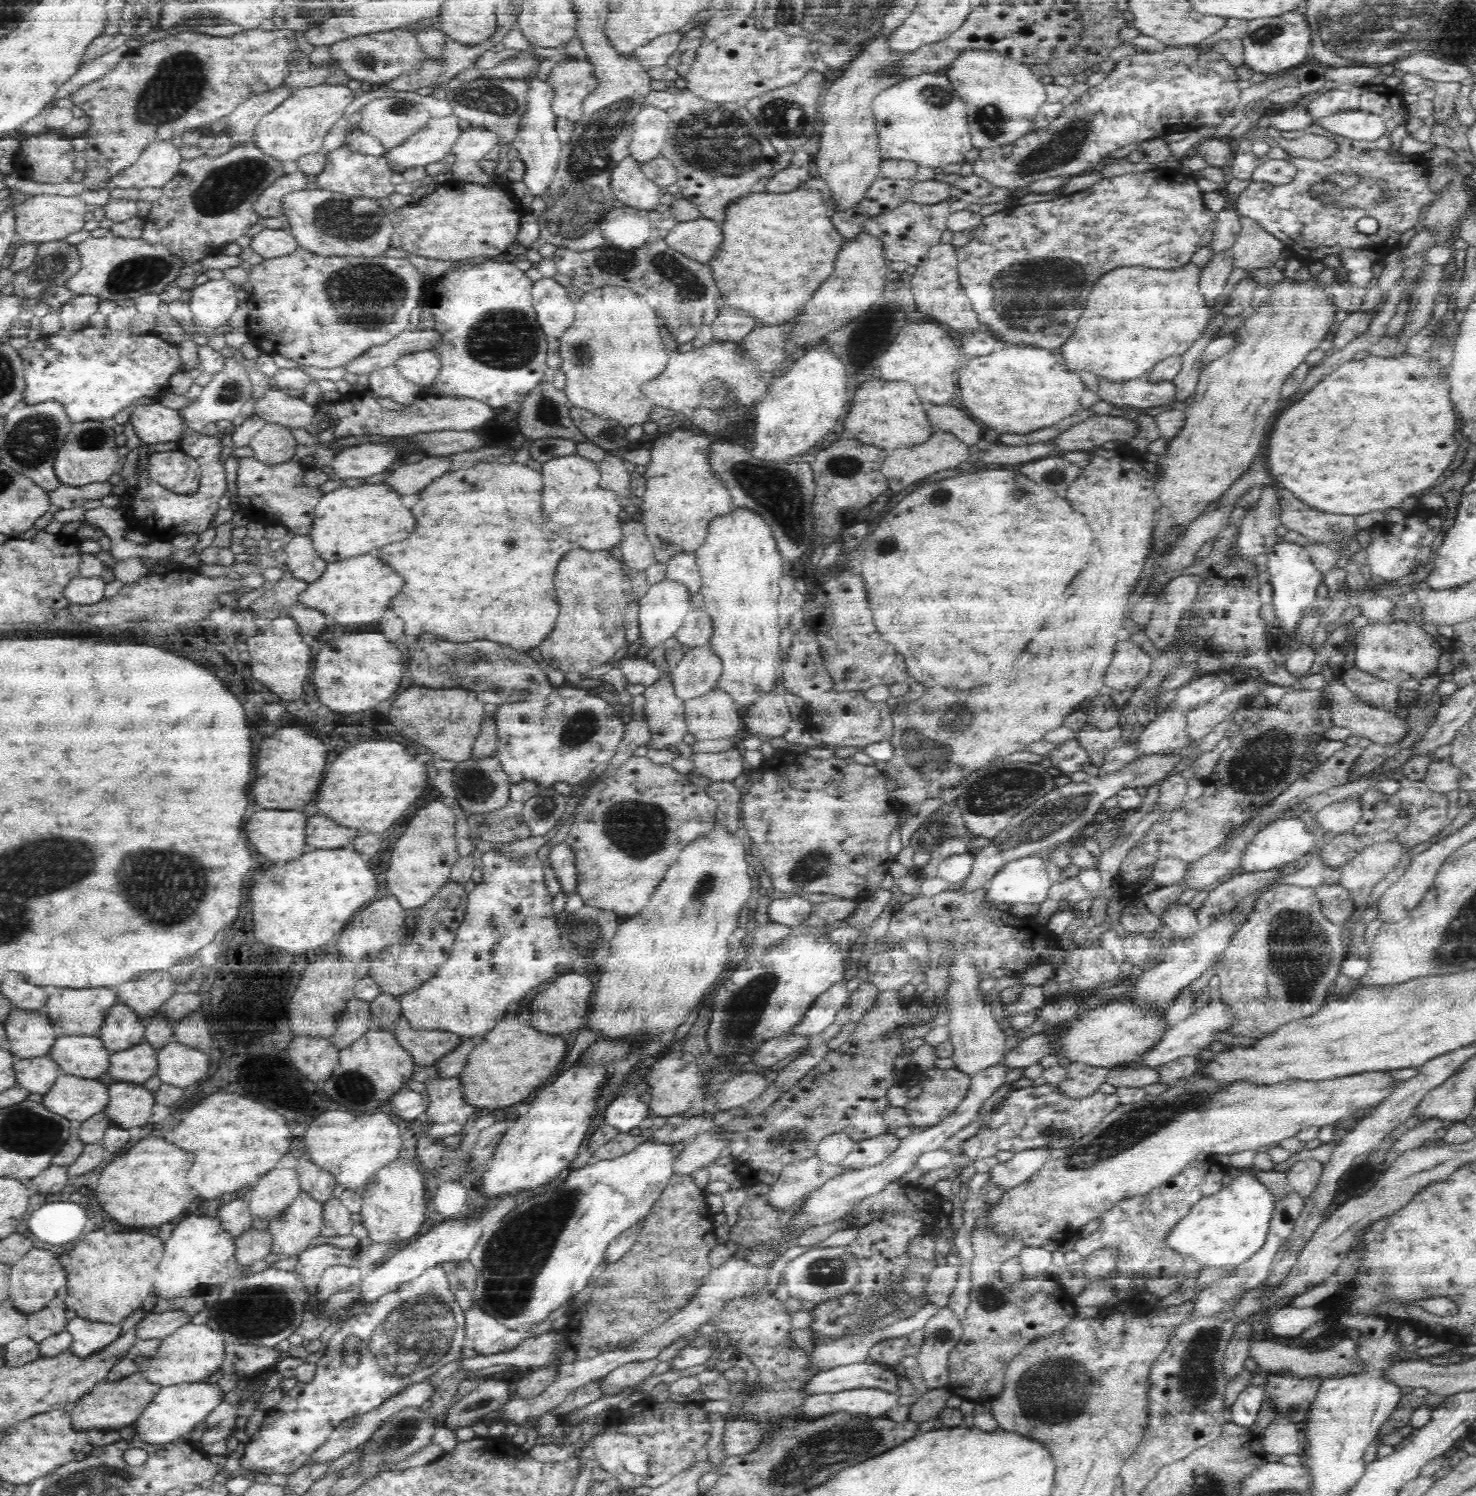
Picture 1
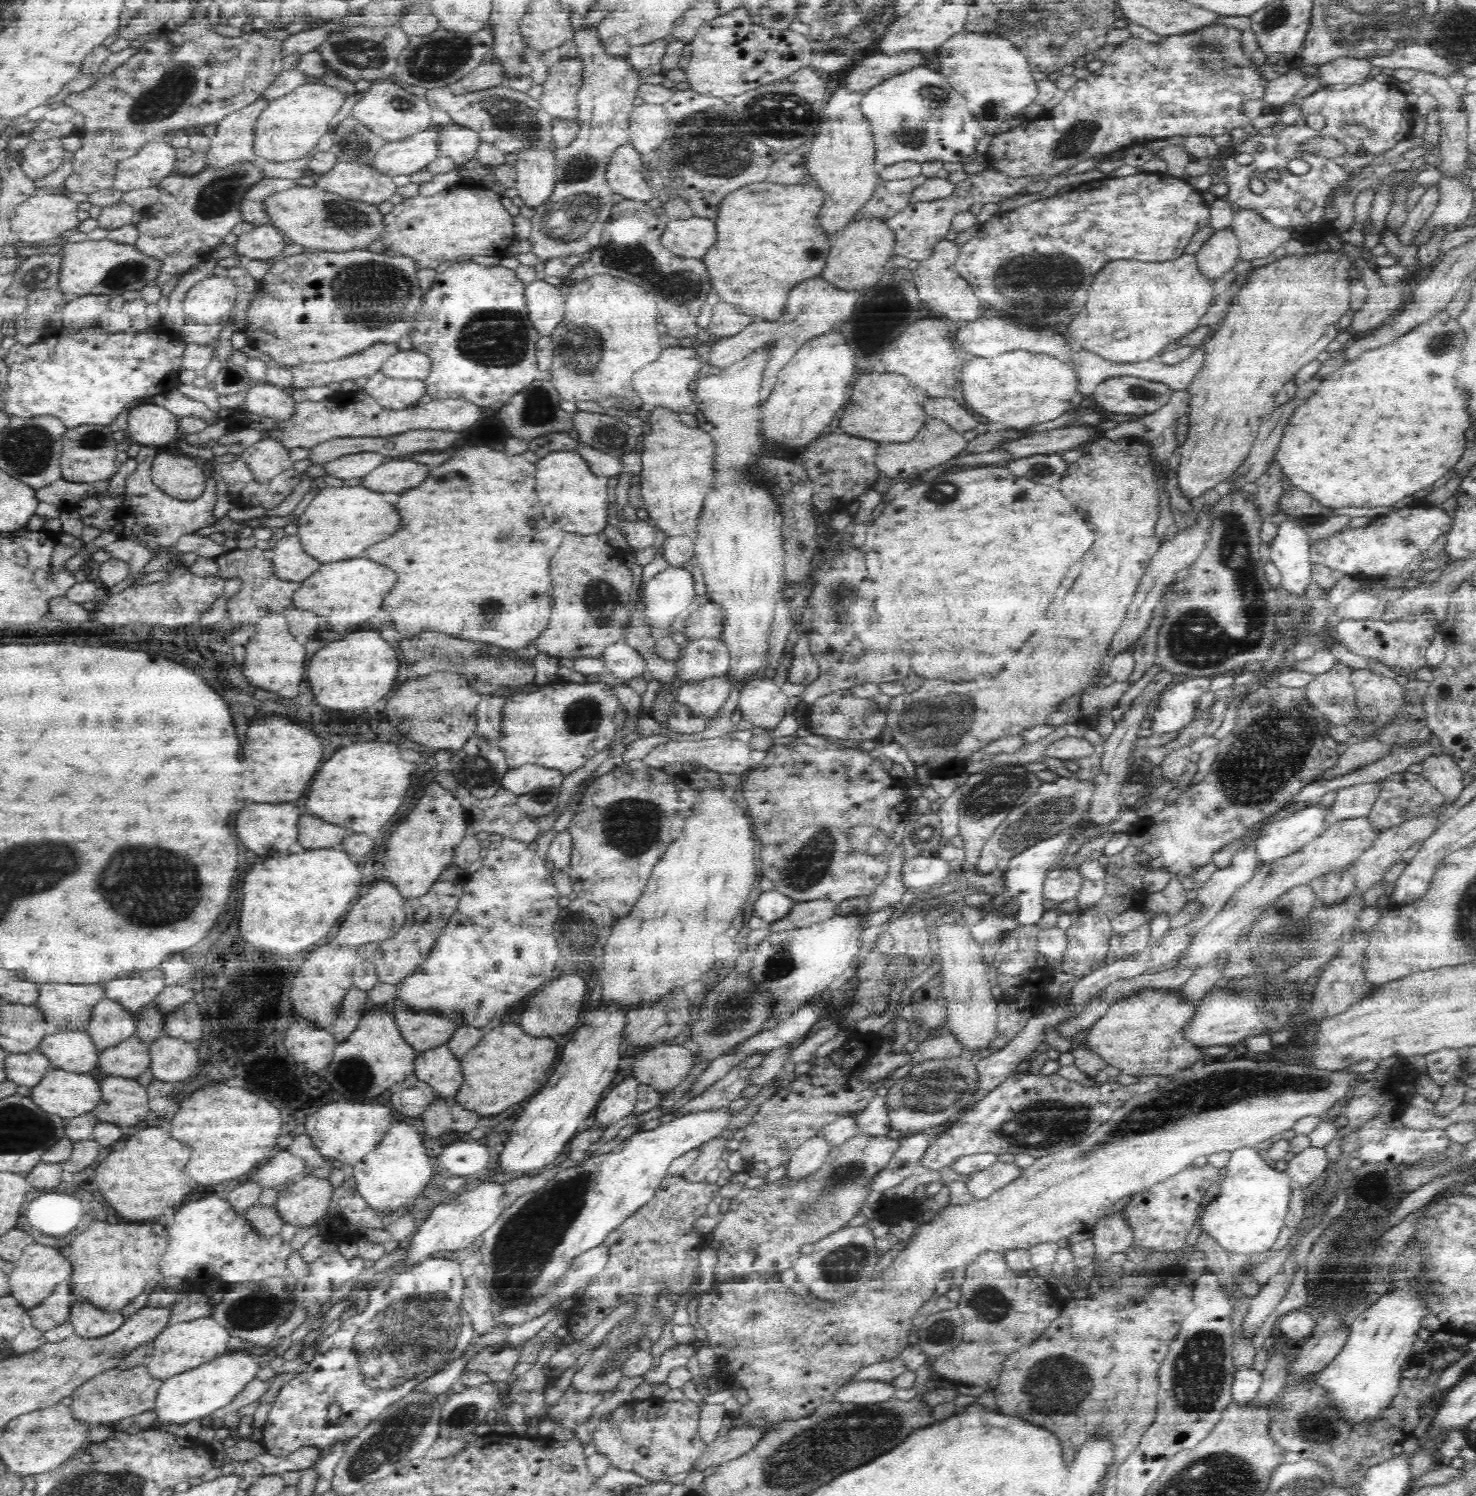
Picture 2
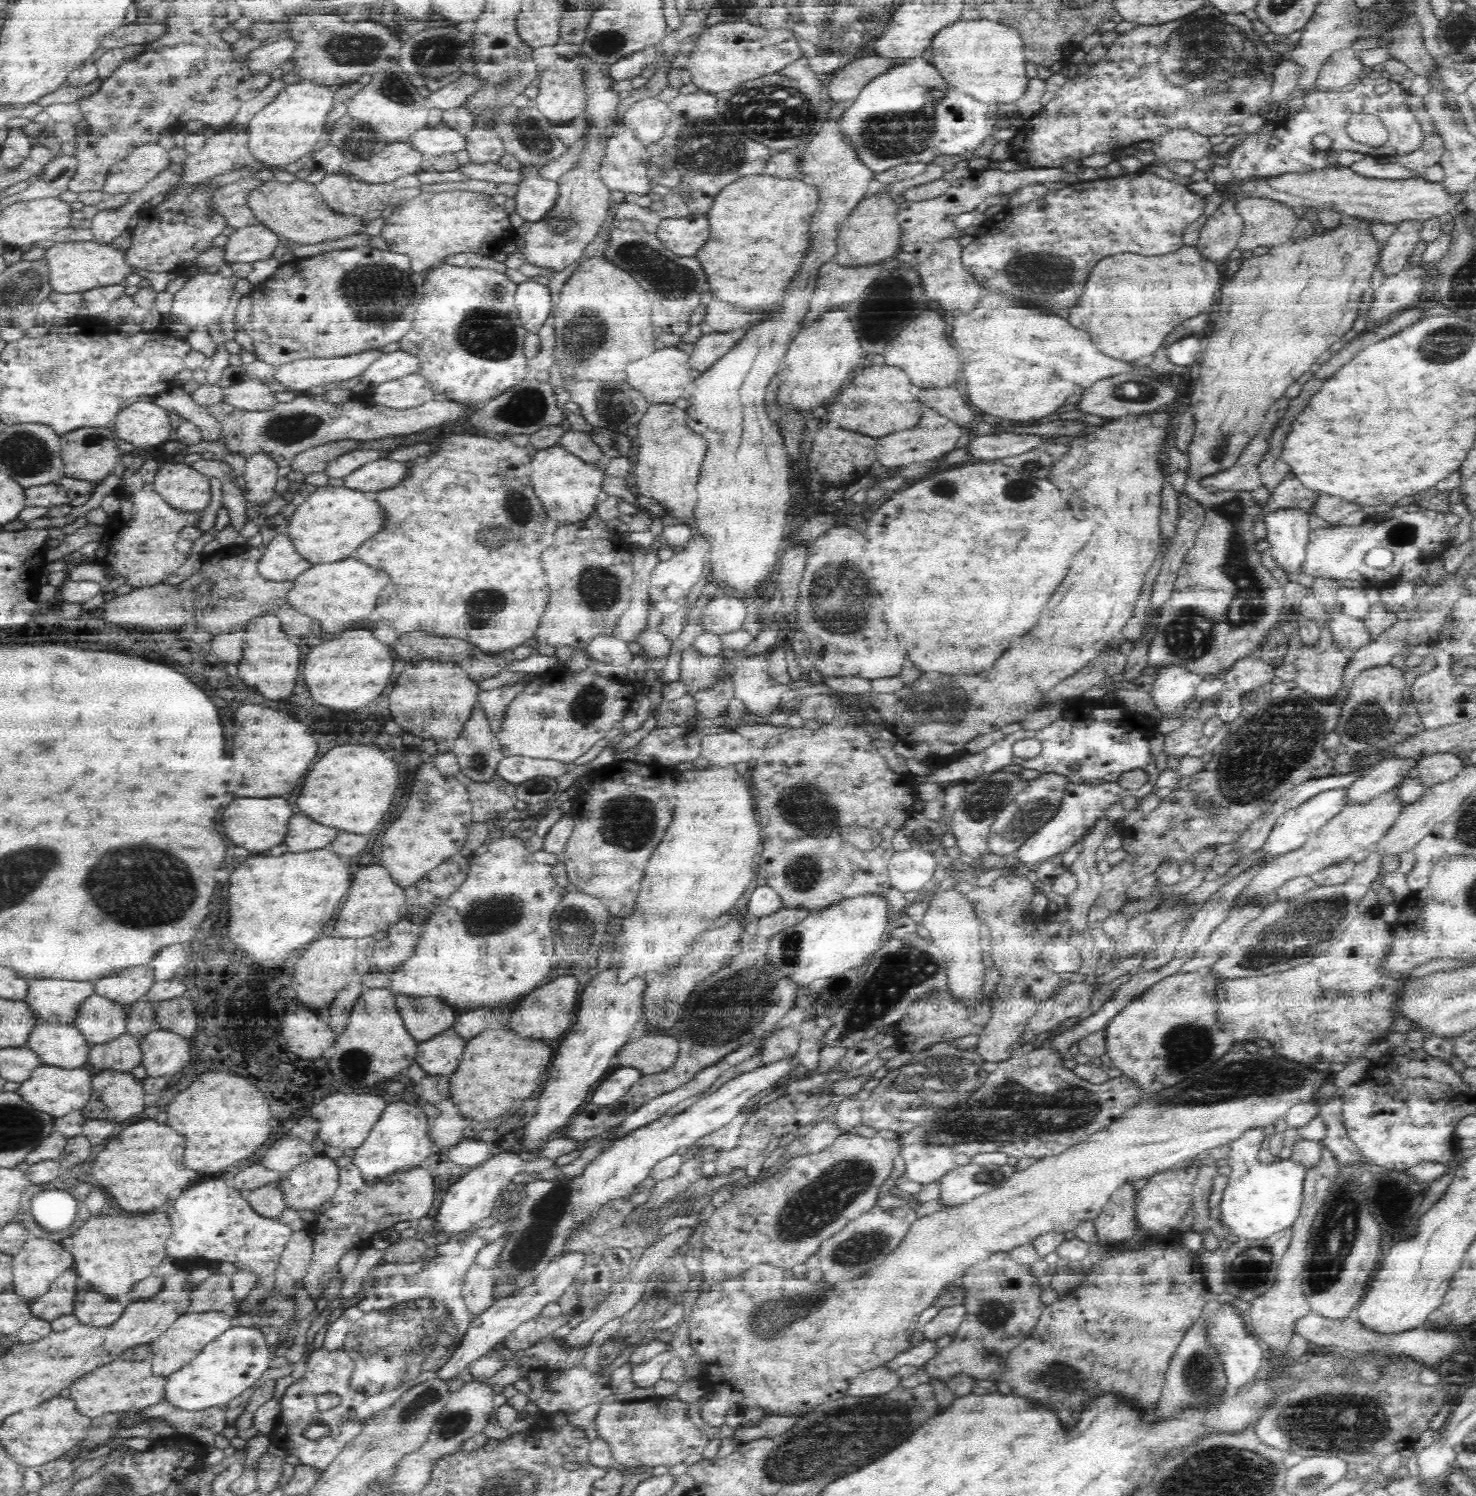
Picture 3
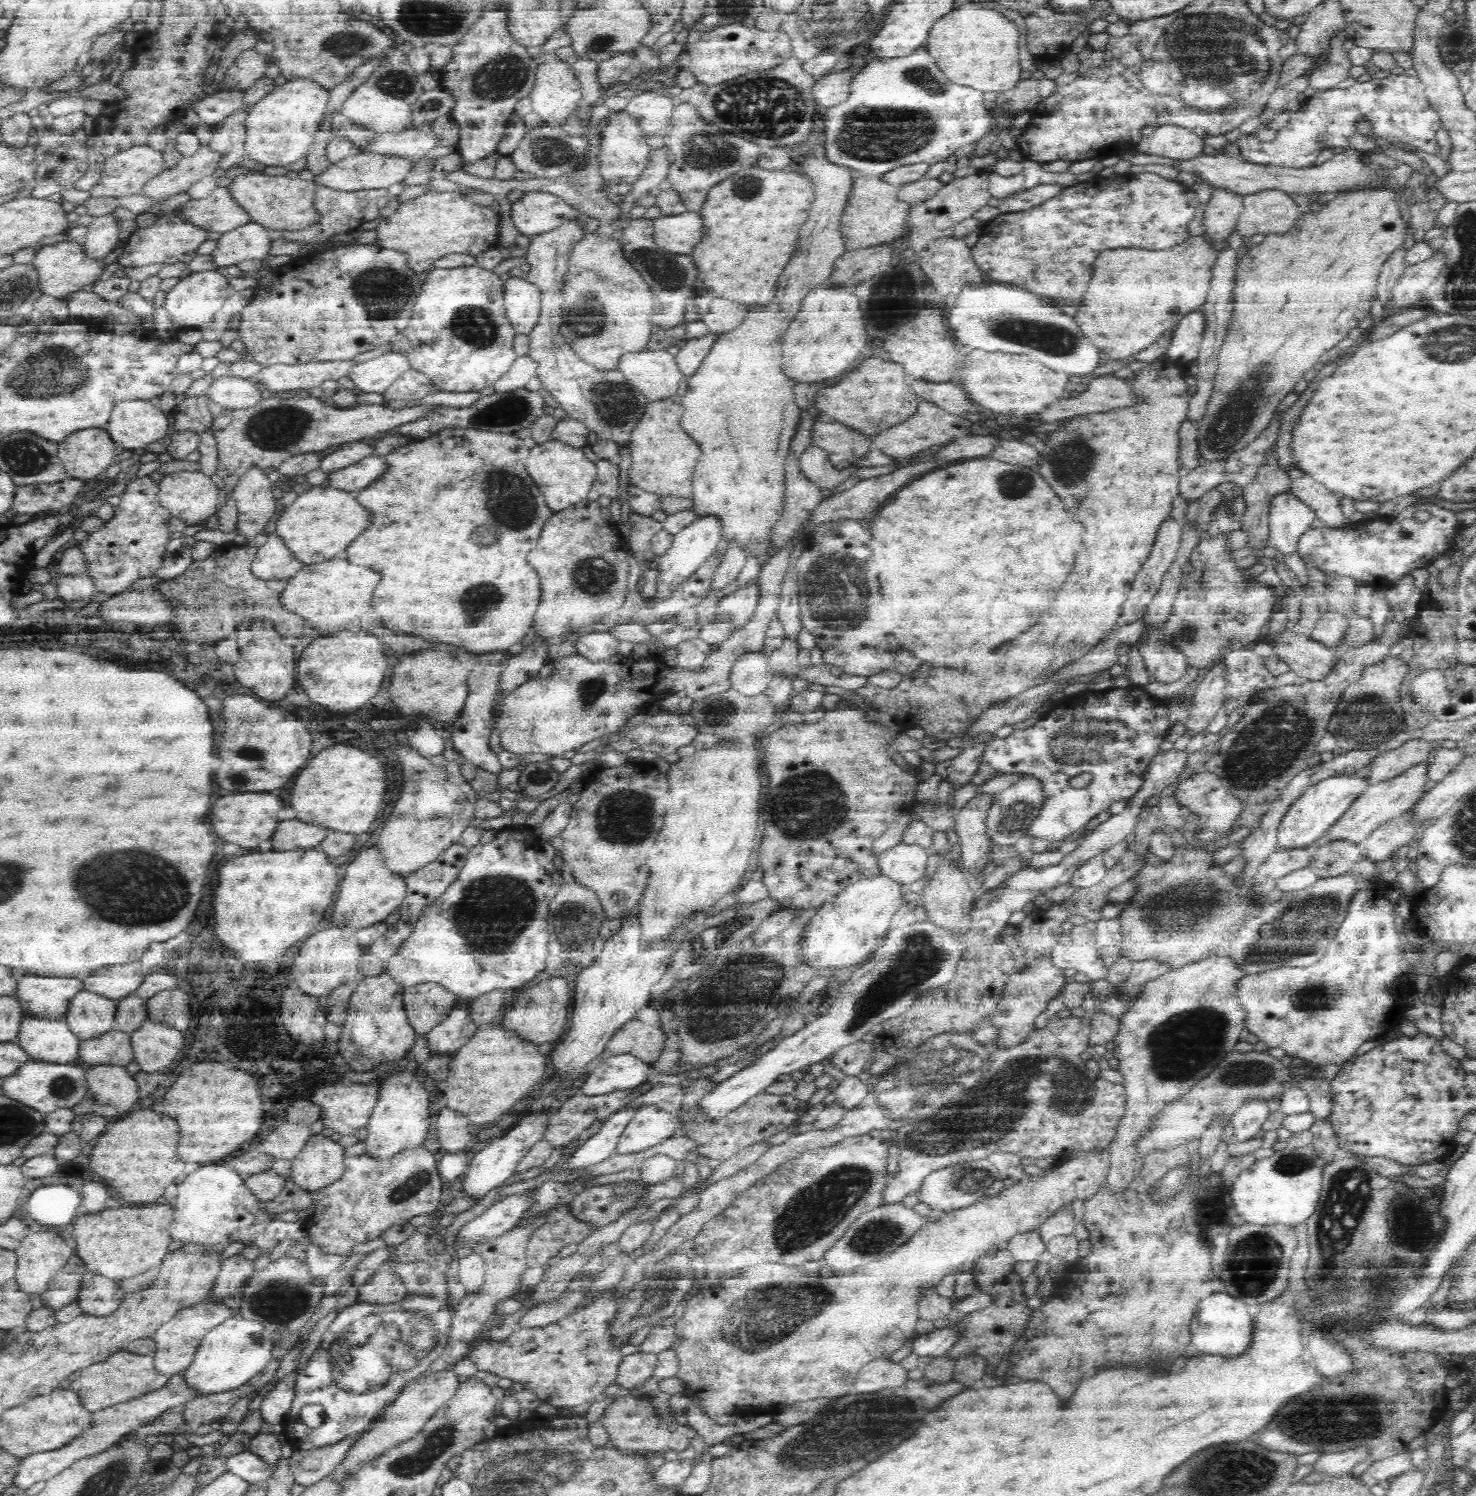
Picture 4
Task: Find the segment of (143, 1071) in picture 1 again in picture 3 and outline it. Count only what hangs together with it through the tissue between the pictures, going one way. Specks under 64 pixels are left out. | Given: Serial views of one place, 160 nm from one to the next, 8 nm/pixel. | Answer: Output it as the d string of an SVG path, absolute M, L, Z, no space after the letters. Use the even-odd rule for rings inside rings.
M124 1032L102 1044L90 1045L87 1062L99 1069L128 1072L140 1065L140 1060L139 1040Z

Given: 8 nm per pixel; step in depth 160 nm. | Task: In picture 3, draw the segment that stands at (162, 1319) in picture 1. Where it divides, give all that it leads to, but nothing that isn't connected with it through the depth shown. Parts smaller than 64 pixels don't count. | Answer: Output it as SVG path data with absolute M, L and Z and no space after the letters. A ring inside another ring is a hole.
M216 1273L200 1281L192 1294L189 1312L206 1312L209 1309L223 1310L226 1304L237 1302L232 1286L232 1274Z

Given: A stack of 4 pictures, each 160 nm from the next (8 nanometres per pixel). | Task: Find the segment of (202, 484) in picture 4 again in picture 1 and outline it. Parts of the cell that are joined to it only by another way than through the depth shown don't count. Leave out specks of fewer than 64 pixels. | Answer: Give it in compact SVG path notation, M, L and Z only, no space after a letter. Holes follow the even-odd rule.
M181 450L152 453L148 463L149 476L175 496L199 490L202 468L194 457Z

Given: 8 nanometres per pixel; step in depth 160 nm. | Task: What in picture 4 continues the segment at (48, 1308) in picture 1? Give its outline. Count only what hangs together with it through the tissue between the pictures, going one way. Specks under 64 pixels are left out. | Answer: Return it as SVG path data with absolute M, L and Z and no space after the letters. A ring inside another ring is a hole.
M79 1253L70 1255L50 1281L48 1290L41 1293L41 1302L57 1310L68 1302L76 1301L86 1271L86 1264Z

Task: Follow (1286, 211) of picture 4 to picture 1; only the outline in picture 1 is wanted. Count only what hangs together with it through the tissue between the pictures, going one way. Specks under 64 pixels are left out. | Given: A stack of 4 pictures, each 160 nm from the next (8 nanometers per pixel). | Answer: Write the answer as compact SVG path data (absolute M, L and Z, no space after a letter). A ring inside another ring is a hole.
M1239 215L1239 219L1241 229L1231 244L1235 266L1241 270L1273 266L1286 247L1284 241L1250 216Z

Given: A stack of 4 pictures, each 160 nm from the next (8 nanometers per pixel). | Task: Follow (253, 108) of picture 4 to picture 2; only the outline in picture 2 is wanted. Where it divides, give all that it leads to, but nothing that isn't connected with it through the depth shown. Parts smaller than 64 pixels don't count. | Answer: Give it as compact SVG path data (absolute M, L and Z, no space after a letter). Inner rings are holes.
M304 83L280 98L270 101L260 112L254 128L253 151L270 162L281 163L309 156L318 141L329 133L332 117L344 103L340 91L319 83Z

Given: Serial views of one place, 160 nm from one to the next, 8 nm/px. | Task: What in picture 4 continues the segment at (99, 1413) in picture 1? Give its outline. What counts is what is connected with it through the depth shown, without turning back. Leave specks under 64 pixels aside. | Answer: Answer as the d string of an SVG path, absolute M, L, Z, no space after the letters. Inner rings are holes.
M124 1348L114 1352L107 1360L97 1361L88 1367L76 1370L68 1376L65 1384L70 1384L70 1388L76 1388L75 1392L80 1392L80 1396L84 1396L84 1407L94 1413L160 1389L168 1378L168 1375L156 1371L152 1357L136 1354Z

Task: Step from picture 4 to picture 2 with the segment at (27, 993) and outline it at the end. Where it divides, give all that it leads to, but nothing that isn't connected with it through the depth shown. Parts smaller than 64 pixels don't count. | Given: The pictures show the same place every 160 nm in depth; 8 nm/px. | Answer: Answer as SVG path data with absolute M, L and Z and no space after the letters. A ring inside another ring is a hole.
M40 983L34 1004L50 1028L83 1029L93 1004L104 998L101 984Z

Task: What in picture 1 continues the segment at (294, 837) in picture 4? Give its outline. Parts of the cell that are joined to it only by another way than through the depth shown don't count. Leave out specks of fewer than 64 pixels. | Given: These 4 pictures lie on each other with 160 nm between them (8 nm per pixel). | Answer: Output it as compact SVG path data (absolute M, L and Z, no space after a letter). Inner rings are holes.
M310 816L306 822L305 834L306 844L316 846L316 849L340 848L358 836L356 830L338 826L326 816Z

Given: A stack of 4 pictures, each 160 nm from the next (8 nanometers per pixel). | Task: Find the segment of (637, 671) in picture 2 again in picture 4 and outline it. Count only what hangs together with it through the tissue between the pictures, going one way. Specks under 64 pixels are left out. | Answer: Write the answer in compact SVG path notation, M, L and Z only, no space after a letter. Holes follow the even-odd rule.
M588 632L578 636L574 648L578 655L592 661L606 660L619 652L619 643L606 632Z

